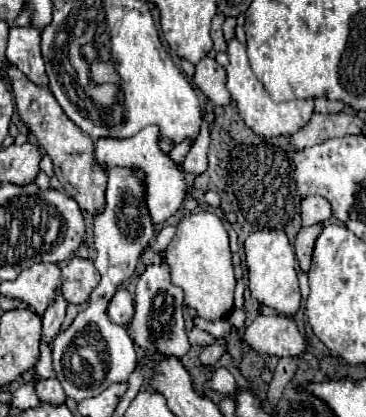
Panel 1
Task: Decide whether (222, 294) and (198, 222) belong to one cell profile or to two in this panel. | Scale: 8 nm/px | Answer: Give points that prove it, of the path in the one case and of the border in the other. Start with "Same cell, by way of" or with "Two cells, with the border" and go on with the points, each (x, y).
Same cell, by way of (213, 260)

